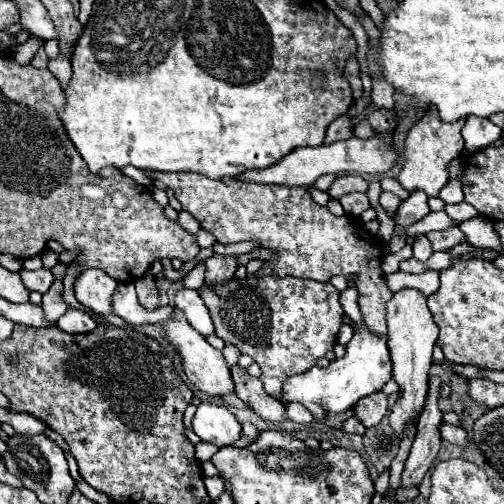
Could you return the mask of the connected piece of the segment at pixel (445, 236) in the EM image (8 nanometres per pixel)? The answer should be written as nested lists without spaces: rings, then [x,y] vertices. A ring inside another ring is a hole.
[[[452,227],[452,229],[446,229],[446,231],[432,231],[426,237],[430,239],[434,251],[448,251],[450,247],[466,241],[460,227]]]

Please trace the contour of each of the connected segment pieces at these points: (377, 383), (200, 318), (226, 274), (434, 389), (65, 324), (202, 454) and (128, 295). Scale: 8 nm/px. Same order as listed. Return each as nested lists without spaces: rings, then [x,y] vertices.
[[[348,287],[340,291],[340,305],[344,313],[352,319],[354,337],[346,345],[346,355],[342,359],[332,361],[326,369],[312,367],[306,373],[292,375],[284,383],[284,393],[280,401],[286,403],[300,403],[304,405],[316,421],[324,423],[326,413],[344,413],[358,403],[360,397],[380,391],[392,379],[392,359],[388,355],[388,335],[372,335],[368,327],[364,327],[364,319],[358,309],[358,293],[356,287]]]
[[[180,289],[174,297],[174,305],[184,313],[184,317],[188,319],[188,323],[204,337],[214,333],[214,325],[212,319],[208,315],[208,309],[204,305],[204,301],[200,299],[196,289]]]
[[[212,255],[204,263],[206,263],[206,283],[204,285],[208,287],[232,281],[234,271],[238,267],[234,257],[220,257],[220,255]]]
[[[438,377],[430,379],[430,391],[428,391],[428,401],[426,407],[416,423],[416,437],[412,443],[412,451],[408,455],[404,473],[402,473],[402,485],[410,487],[410,485],[420,485],[422,477],[426,475],[426,471],[432,467],[438,449],[440,449],[440,433],[438,427],[442,423],[442,411],[438,409],[438,389],[440,389],[442,381]]]
[[[68,309],[56,323],[66,333],[90,333],[96,327],[96,321],[78,309]]]
[[[201,441],[195,446],[195,457],[200,463],[209,461],[218,449],[219,448],[212,443]]]
[[[118,283],[114,295],[112,295],[112,311],[116,315],[120,315],[122,319],[126,319],[128,323],[158,323],[171,316],[174,308],[160,306],[153,311],[146,311],[144,307],[140,307],[138,299],[136,299],[136,291],[134,285],[126,285],[126,283]]]

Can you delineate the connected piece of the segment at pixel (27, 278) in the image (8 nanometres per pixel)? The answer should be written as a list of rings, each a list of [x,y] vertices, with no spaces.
[[[44,267],[35,271],[22,269],[20,275],[22,282],[29,291],[37,291],[42,294],[48,291],[54,281],[51,271]]]

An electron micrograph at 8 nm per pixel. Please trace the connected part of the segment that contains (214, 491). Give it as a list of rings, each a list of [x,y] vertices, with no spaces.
[[[214,475],[214,477],[204,477],[204,485],[206,485],[208,495],[210,495],[212,501],[216,501],[216,497],[224,491],[224,481],[222,481],[218,475]]]

